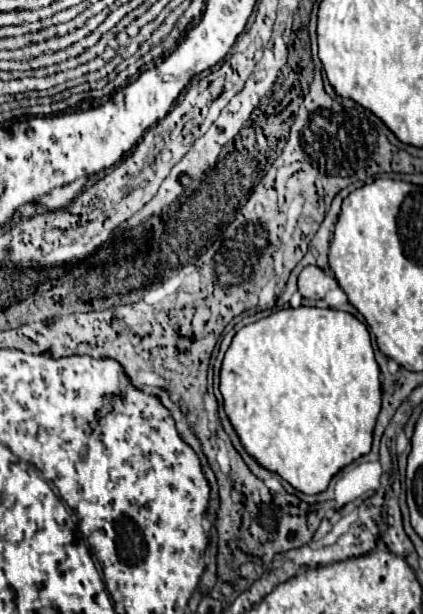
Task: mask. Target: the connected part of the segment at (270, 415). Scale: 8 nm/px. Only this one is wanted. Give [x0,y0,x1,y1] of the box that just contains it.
[220,307,380,495]

